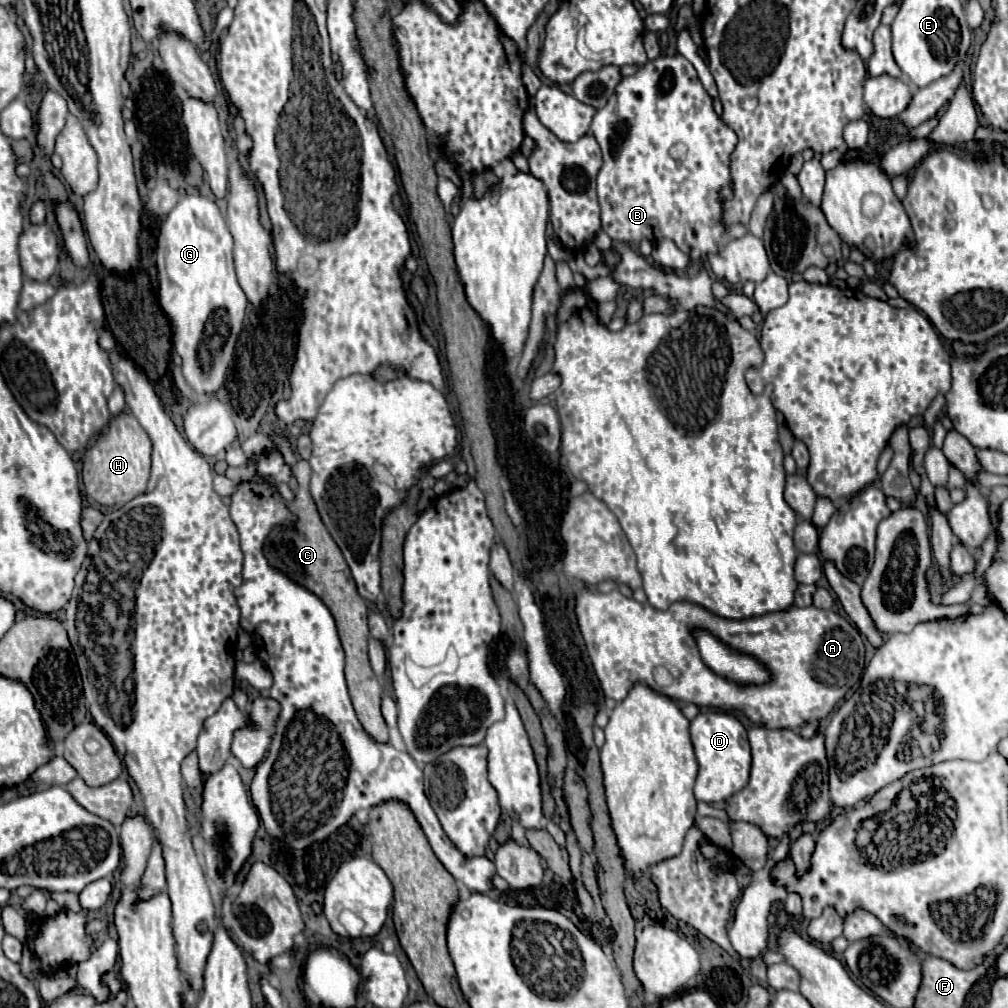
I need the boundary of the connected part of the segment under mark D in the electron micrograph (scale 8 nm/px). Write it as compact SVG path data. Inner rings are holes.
M725 711L699 713L691 721L691 741L699 763L699 775L693 787L697 801L723 803L747 785L751 768L751 747L747 739L747 729L737 717Z

